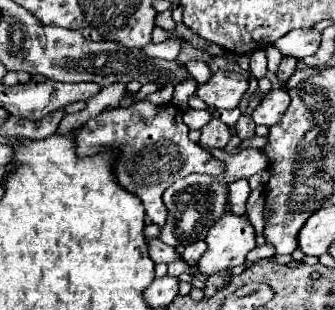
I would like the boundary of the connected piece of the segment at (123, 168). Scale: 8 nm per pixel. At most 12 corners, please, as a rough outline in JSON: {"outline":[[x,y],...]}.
{"outline":[[146,100],[76,132],[84,158],[118,150],[116,182],[164,226],[162,194],[222,164],[188,138],[182,110]]}

